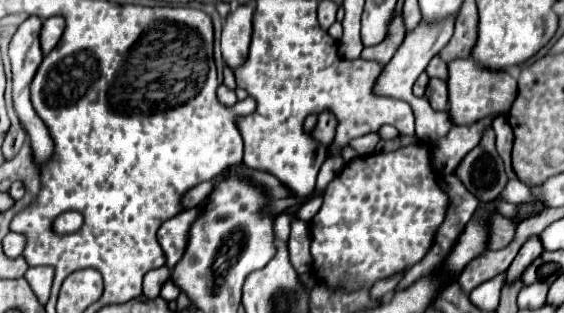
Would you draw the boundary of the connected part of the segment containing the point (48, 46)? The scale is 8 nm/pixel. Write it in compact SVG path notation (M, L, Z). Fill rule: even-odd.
M63 17L45 19L43 29L41 29L41 49L45 55L57 45L63 31L65 31L65 19Z

